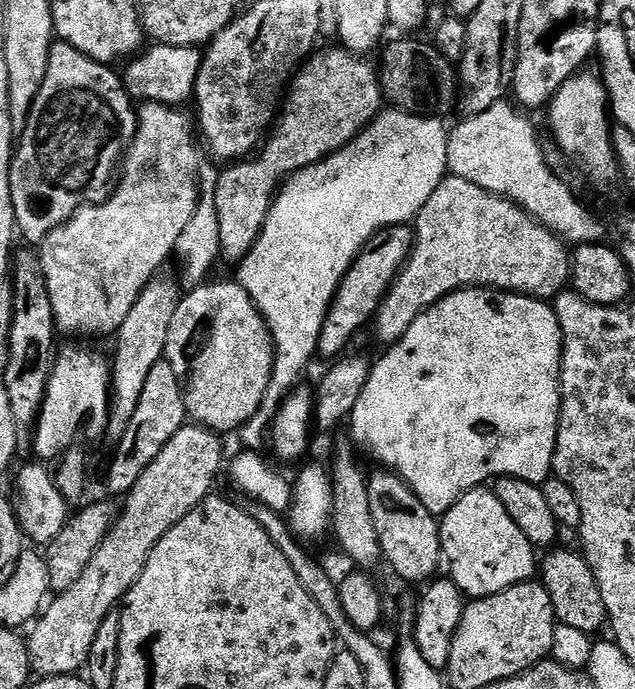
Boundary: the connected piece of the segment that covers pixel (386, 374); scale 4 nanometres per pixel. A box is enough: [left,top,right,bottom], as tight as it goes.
[350,288,564,517]

